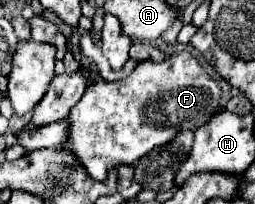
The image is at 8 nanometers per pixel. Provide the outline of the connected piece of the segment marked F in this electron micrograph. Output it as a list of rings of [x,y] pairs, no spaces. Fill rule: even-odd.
[[[182,51],[178,55],[166,57],[162,63],[142,61],[124,81],[110,83],[98,77],[92,85],[88,85],[82,99],[72,107],[68,115],[68,137],[64,149],[68,149],[80,165],[84,165],[88,177],[94,181],[104,181],[110,167],[118,165],[134,165],[140,157],[144,157],[150,149],[164,145],[174,139],[178,131],[192,129],[196,131],[204,125],[214,113],[220,111],[220,87],[208,73],[200,67],[200,63],[188,53]]]

